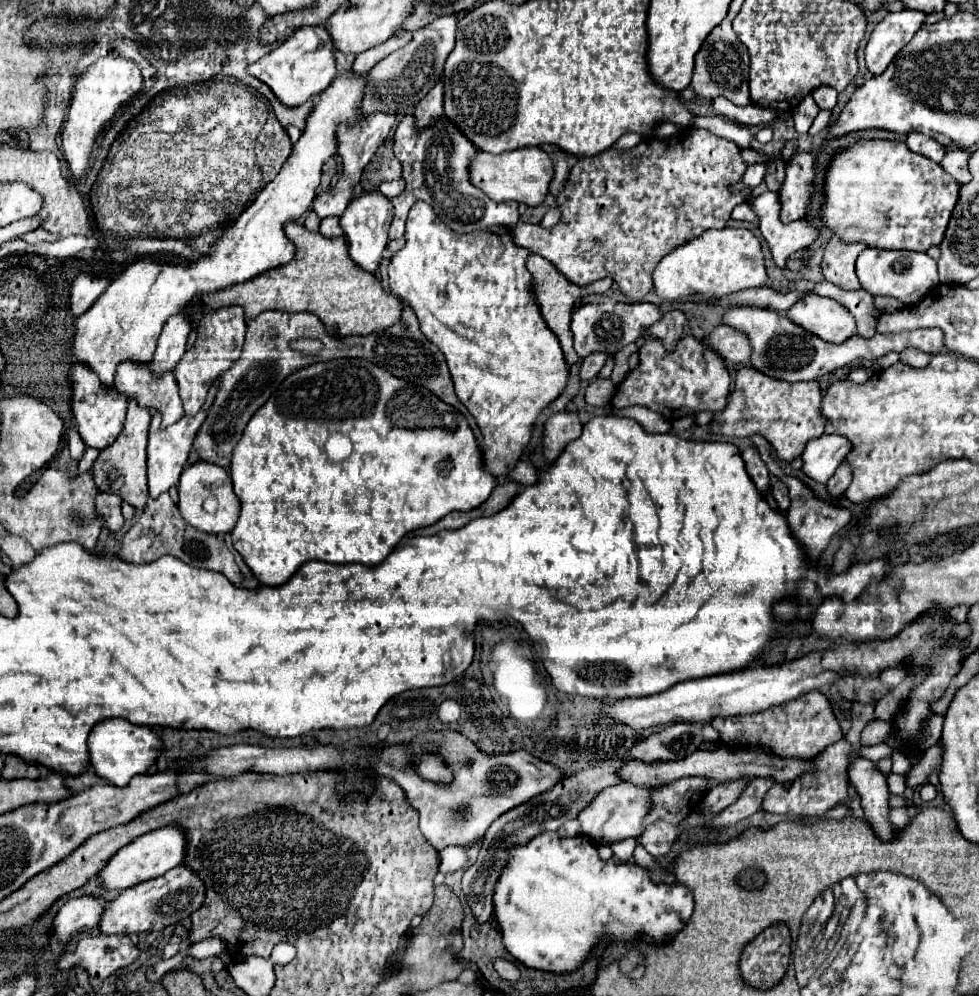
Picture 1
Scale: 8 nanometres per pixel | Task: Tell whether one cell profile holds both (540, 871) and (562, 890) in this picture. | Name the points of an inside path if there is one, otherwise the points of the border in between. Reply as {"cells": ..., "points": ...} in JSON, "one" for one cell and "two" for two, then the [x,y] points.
{"cells":"one","points":[[548,884]]}

